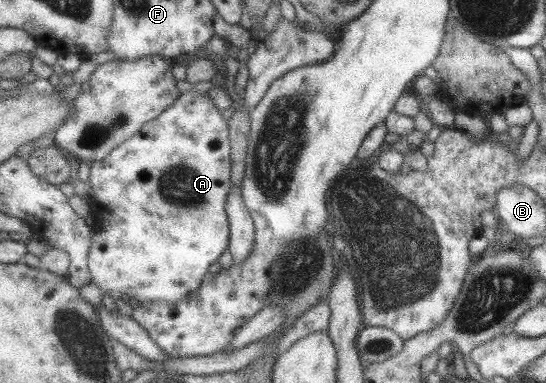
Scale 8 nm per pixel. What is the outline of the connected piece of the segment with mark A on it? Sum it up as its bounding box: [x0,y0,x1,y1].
[89,87,231,302]

